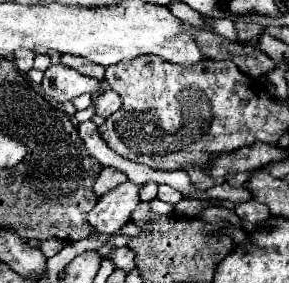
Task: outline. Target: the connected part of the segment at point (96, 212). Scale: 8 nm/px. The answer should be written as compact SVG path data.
M126 181L120 187L108 191L104 197L98 199L96 207L88 213L88 223L100 235L114 235L124 227L130 219L130 213L140 203L138 199L140 185Z

